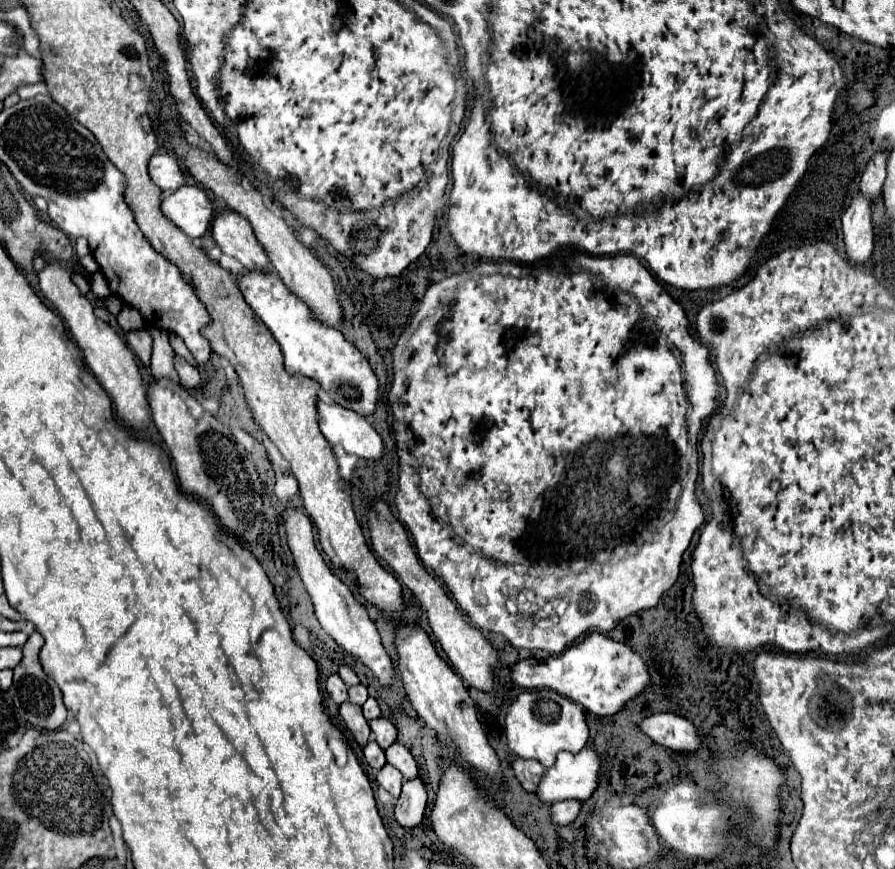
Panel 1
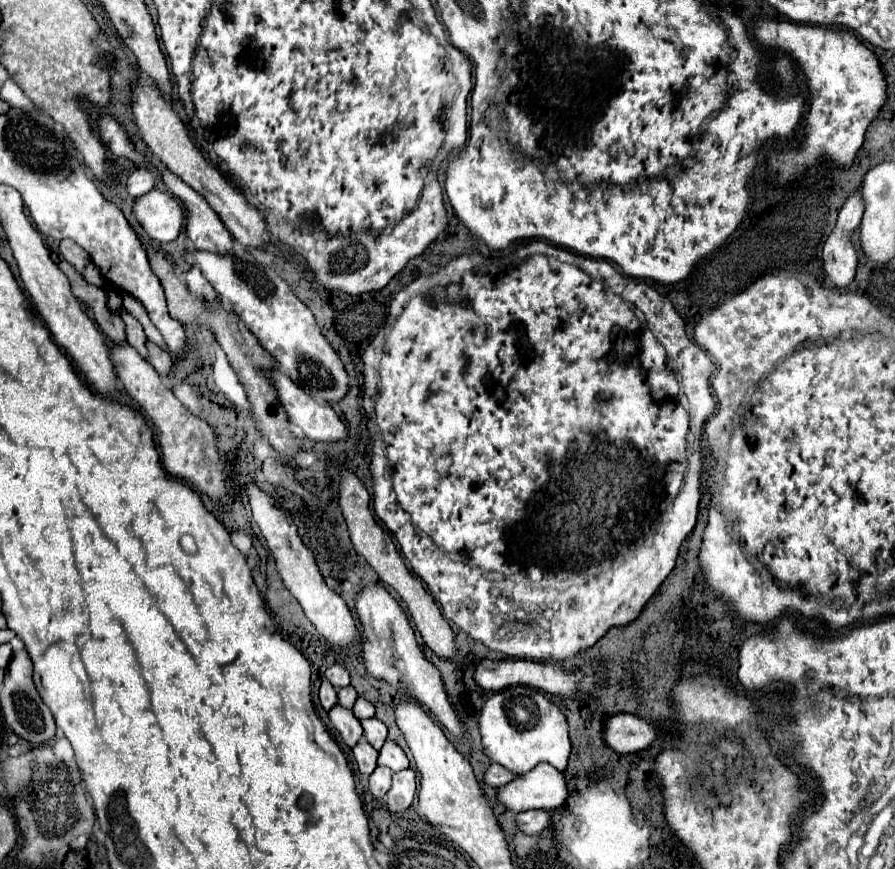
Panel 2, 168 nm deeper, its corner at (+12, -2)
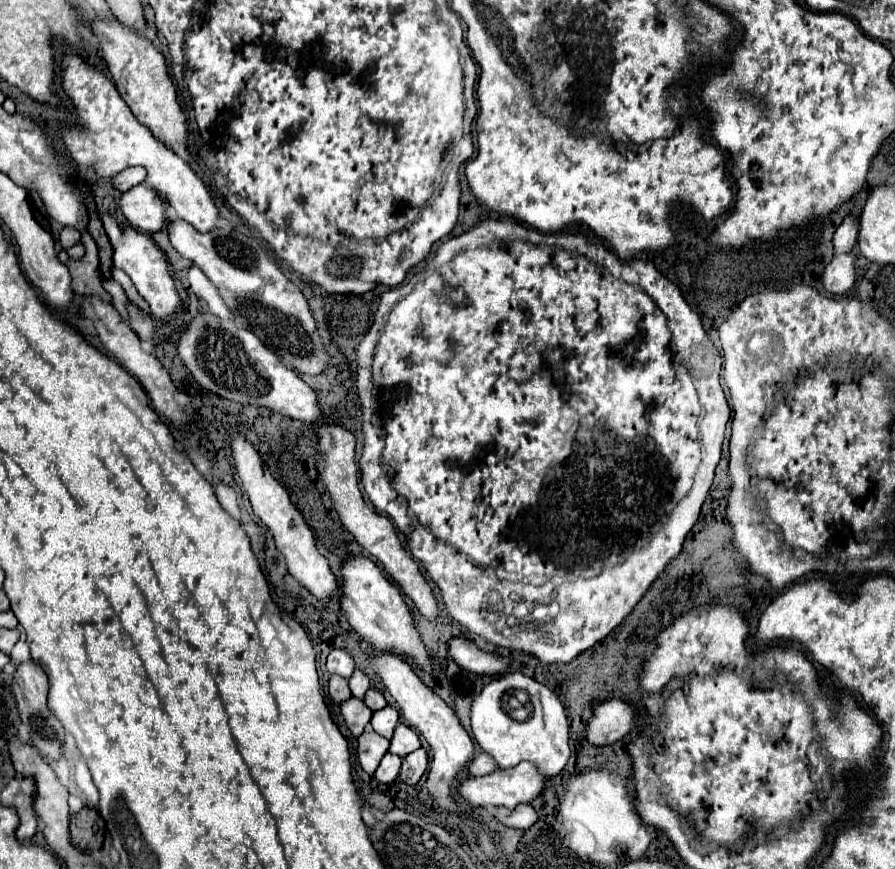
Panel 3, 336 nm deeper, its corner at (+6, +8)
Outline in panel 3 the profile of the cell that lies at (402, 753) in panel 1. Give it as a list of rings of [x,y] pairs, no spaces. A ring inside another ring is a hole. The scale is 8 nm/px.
[[[398,724],[396,732],[394,732],[394,738],[390,742],[390,752],[392,754],[398,754],[398,756],[408,756],[410,752],[418,750],[420,748],[420,738],[418,734],[406,726],[406,724]]]

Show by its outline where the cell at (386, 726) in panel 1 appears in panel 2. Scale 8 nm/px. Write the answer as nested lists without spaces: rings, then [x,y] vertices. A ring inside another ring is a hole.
[[[368,718],[368,720],[362,720],[360,724],[364,728],[364,738],[372,744],[374,750],[380,750],[386,740],[386,732],[388,732],[386,726],[378,718]]]

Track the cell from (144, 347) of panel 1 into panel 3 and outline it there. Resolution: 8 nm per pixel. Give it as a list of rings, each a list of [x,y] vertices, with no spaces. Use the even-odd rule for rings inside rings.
[[[88,231],[81,232],[81,241],[86,250],[84,258],[74,260],[66,254],[66,250],[62,250],[58,258],[68,266],[72,276],[72,290],[76,294],[82,294],[82,296],[94,294],[104,302],[110,302],[110,294],[102,288],[102,282],[100,282],[98,247],[92,236],[88,234]]]

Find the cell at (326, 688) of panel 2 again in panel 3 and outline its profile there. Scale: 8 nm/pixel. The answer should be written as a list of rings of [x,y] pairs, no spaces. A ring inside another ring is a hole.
[[[330,676],[330,684],[328,684],[328,692],[330,692],[330,698],[336,702],[336,704],[342,704],[346,702],[348,698],[352,698],[352,692],[348,688],[348,680],[346,678],[340,678],[340,676]]]

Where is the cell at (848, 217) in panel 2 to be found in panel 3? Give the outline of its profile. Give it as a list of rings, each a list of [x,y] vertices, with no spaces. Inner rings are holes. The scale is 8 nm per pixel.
[[[852,216],[844,218],[844,222],[838,226],[838,230],[834,232],[834,252],[836,254],[844,254],[850,252],[852,246],[856,244],[856,236],[858,236],[858,226],[854,222]]]

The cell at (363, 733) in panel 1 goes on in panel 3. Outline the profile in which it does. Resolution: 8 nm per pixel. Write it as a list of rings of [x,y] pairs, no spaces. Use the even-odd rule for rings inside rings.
[[[350,698],[350,700],[342,702],[340,710],[342,710],[342,716],[344,716],[346,726],[350,728],[352,736],[358,738],[358,736],[364,732],[366,724],[370,722],[372,712],[370,712],[368,706],[366,706],[362,700],[358,700],[358,698]]]

